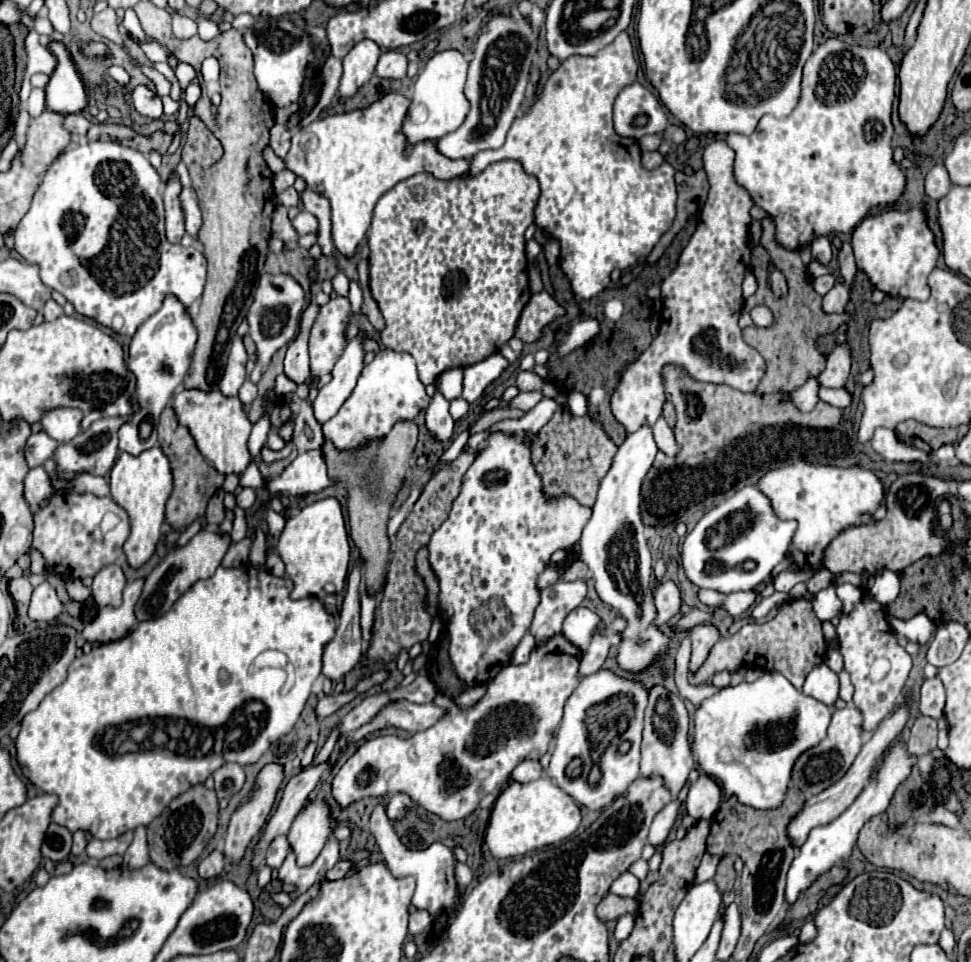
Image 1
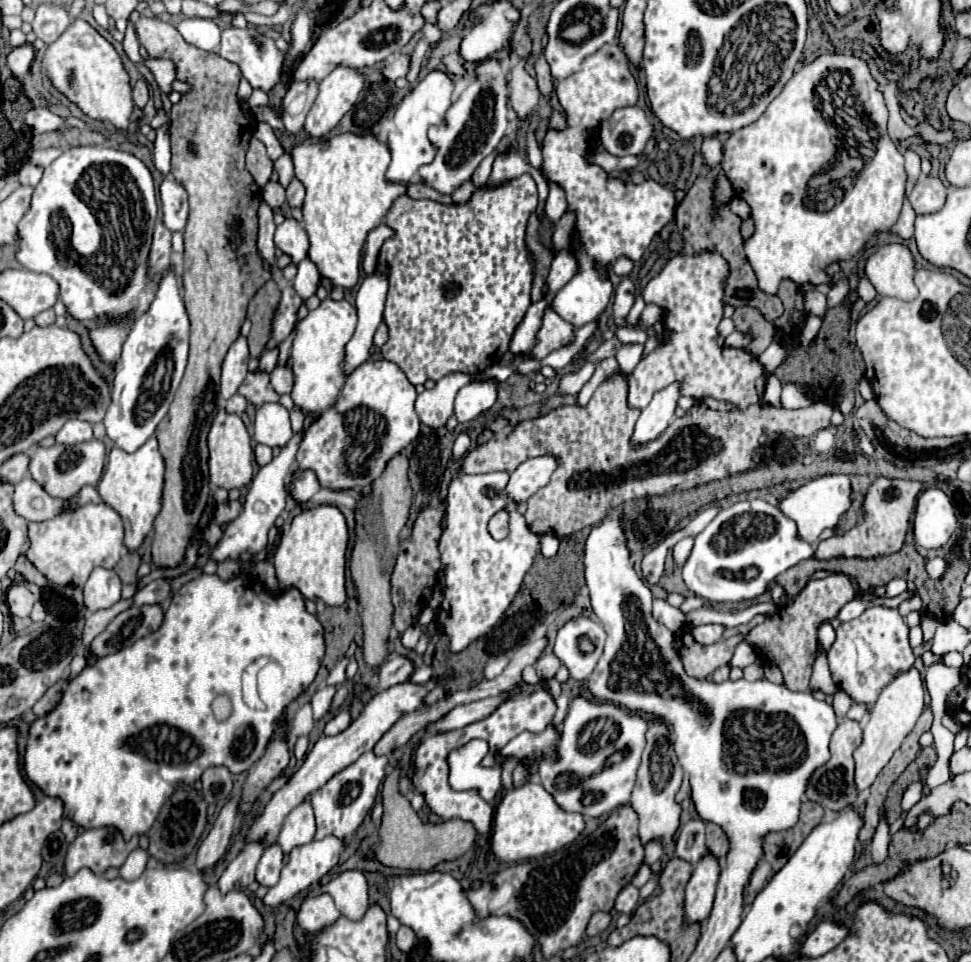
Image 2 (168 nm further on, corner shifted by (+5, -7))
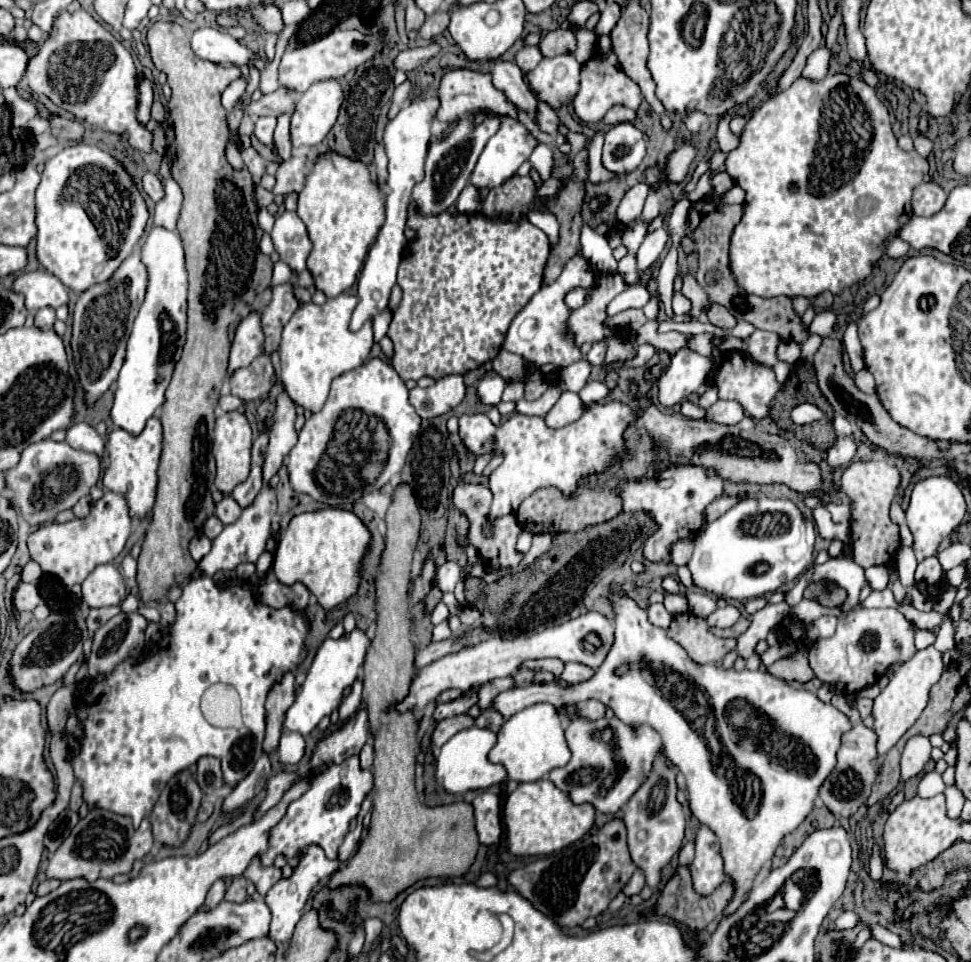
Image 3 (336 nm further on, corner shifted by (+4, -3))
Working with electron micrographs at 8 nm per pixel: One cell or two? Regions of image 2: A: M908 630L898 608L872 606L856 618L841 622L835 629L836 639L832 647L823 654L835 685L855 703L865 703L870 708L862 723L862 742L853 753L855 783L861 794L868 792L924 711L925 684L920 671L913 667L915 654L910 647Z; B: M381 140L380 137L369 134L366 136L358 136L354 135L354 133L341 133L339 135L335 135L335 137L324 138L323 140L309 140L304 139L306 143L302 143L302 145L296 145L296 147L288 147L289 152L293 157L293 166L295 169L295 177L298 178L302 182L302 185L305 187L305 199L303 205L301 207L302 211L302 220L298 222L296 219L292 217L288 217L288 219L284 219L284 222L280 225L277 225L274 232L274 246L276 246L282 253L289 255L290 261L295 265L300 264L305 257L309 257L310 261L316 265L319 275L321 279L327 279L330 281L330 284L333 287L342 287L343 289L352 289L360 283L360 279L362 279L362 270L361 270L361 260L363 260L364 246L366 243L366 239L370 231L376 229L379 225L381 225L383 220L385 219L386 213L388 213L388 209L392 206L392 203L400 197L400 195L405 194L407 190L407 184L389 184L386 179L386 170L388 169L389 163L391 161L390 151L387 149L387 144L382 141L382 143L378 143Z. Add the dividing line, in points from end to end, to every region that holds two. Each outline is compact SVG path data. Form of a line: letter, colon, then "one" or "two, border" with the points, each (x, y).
A: two, border (912, 667), (899, 673), (884, 686), (877, 694), (871, 708)
B: two, border (301, 222), (309, 243), (307, 255)

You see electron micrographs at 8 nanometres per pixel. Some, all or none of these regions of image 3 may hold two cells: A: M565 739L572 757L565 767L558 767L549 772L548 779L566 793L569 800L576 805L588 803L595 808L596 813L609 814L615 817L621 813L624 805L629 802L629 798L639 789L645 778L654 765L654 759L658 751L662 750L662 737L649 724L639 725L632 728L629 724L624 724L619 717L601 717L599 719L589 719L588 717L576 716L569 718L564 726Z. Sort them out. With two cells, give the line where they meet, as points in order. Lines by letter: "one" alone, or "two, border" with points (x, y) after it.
A: one

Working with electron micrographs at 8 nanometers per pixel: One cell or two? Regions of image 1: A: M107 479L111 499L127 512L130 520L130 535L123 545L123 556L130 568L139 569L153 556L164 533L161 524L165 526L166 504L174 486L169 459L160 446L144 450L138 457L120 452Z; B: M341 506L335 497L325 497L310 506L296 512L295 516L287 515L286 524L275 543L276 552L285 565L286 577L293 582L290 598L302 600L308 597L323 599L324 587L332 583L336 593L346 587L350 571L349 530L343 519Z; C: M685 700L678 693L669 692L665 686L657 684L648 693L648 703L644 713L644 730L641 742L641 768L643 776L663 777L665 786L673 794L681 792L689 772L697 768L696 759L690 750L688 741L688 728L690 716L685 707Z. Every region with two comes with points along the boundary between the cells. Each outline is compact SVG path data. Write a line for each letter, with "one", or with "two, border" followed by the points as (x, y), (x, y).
A: one
B: one
C: one

